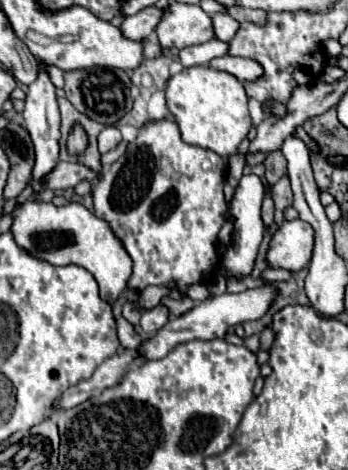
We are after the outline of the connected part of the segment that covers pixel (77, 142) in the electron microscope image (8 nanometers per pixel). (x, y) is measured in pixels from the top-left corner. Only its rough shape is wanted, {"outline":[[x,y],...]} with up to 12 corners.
{"outline":[[75,123],[67,137],[67,153],[81,155],[89,147],[87,133]]}

